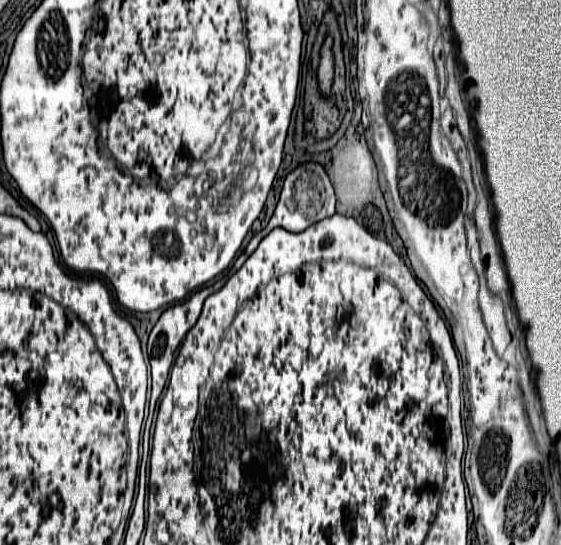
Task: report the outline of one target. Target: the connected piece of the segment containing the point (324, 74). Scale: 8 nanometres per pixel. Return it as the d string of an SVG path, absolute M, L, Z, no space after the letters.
M327 39L321 47L321 63L319 63L319 83L325 97L329 97L329 87L333 81L333 55L331 55L331 41Z

